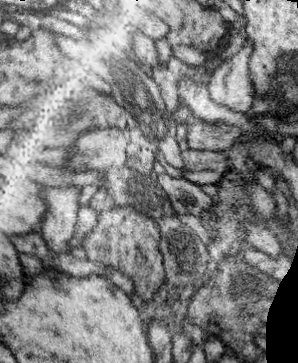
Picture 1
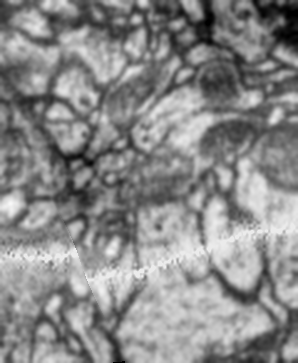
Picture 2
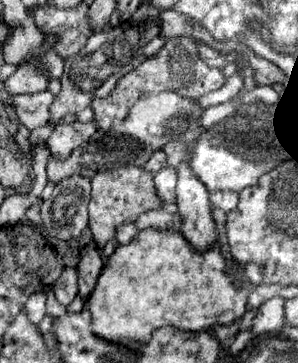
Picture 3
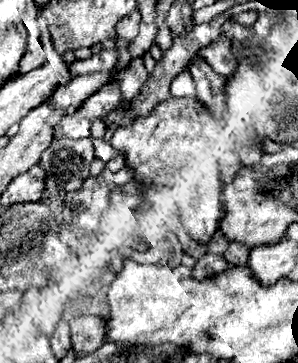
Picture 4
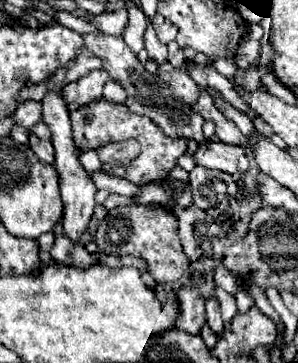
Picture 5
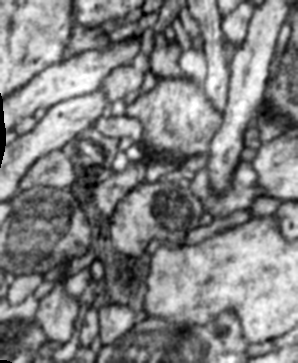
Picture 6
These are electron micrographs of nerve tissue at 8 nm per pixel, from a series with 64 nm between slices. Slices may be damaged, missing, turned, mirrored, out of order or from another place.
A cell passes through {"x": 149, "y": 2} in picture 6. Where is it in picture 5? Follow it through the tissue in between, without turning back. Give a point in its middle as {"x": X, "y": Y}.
{"x": 166, "y": 32}

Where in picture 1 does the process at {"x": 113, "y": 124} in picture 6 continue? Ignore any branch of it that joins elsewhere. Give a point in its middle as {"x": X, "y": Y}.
{"x": 203, "y": 168}

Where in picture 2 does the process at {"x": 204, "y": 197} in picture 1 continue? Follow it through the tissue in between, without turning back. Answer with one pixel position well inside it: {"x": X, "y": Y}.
{"x": 106, "y": 163}

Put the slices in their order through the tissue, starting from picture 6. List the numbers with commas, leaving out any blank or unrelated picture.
6, 4, 5, 1, 3, 2

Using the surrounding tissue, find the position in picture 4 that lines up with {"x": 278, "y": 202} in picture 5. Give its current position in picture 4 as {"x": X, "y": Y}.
{"x": 18, "y": 200}

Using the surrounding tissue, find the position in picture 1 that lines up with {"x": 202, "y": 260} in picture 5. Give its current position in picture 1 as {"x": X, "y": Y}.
{"x": 166, "y": 306}

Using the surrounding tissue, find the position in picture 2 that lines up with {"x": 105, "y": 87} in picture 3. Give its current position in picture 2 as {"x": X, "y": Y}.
{"x": 143, "y": 112}

